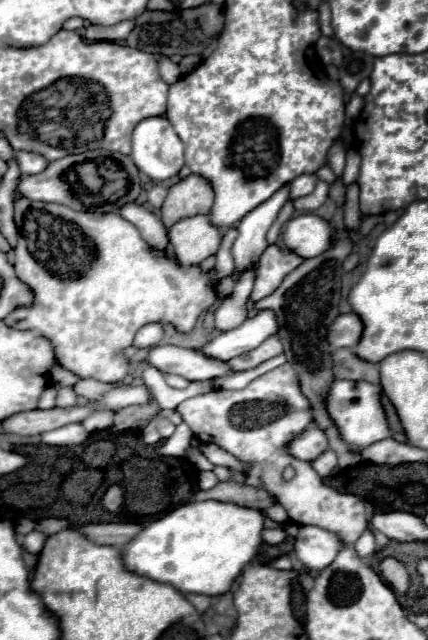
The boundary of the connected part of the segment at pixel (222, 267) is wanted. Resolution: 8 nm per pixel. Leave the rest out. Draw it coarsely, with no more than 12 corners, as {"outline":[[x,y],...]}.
{"outline":[[230,227],[216,253],[216,279],[234,273],[232,243],[238,231]]}

